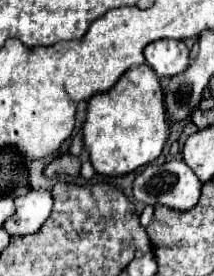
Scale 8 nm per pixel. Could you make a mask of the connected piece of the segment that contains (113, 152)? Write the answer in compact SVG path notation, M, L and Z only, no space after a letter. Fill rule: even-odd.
M147 65L129 69L113 85L113 89L109 89L107 93L97 93L89 101L87 119L83 123L83 141L85 141L85 149L89 151L89 161L93 163L95 171L101 175L111 175L111 177L125 175L143 165L149 165L161 155L167 137L169 137L169 121L165 113L163 89L161 89L157 73L153 73L153 69L149 69Z

